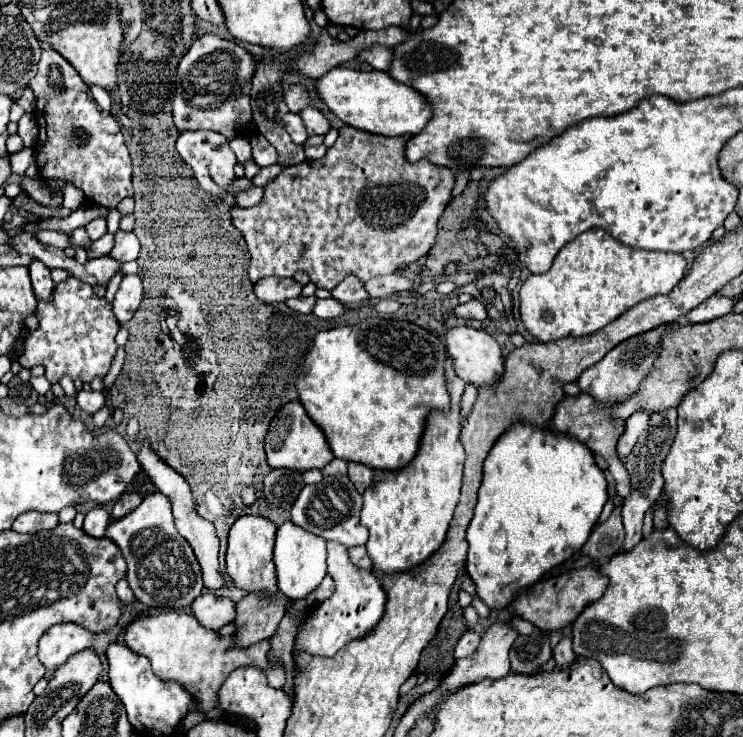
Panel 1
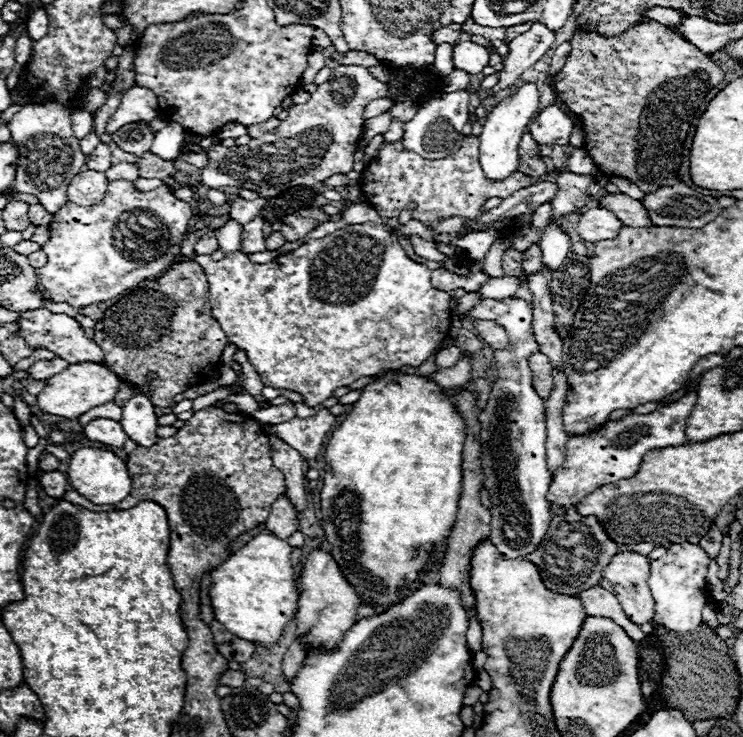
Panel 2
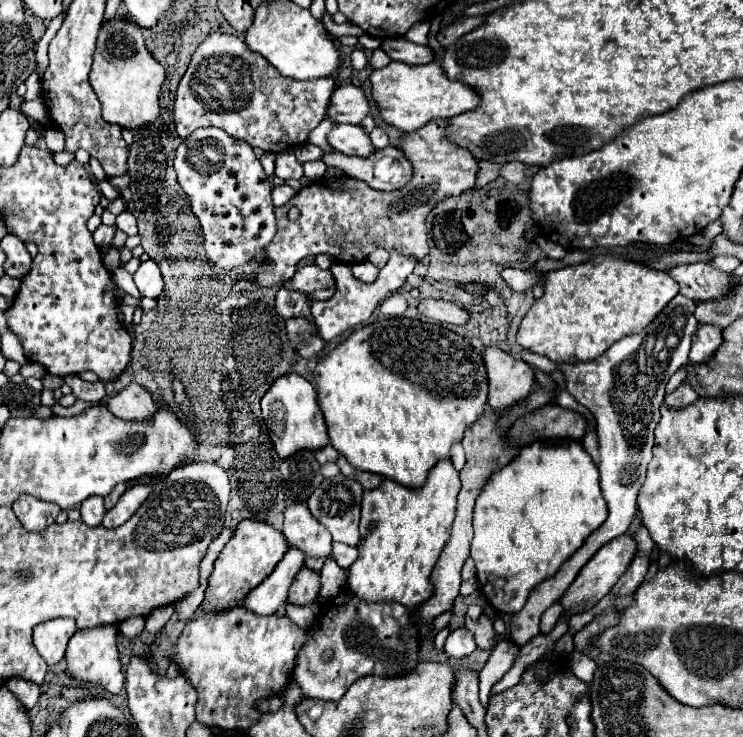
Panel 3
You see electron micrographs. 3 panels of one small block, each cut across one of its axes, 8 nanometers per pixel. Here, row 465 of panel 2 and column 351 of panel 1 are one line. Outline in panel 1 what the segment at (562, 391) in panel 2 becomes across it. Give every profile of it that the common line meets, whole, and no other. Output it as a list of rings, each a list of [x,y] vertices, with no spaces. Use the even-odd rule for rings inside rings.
[[[364,546],[348,548],[348,556],[350,556],[352,564],[354,564],[354,566],[358,566],[358,568],[364,568],[364,570],[370,570],[370,568],[372,568],[370,558],[366,556],[366,548],[364,548]]]

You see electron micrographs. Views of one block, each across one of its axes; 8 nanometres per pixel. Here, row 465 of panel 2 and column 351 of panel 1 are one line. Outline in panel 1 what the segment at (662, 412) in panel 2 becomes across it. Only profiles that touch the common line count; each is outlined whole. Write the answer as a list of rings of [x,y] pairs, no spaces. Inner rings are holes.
[[[328,542],[328,574],[336,582],[334,594],[322,604],[314,606],[300,626],[294,640],[294,654],[336,654],[344,644],[368,636],[386,612],[386,592],[380,580],[370,570],[354,568],[346,546]]]

